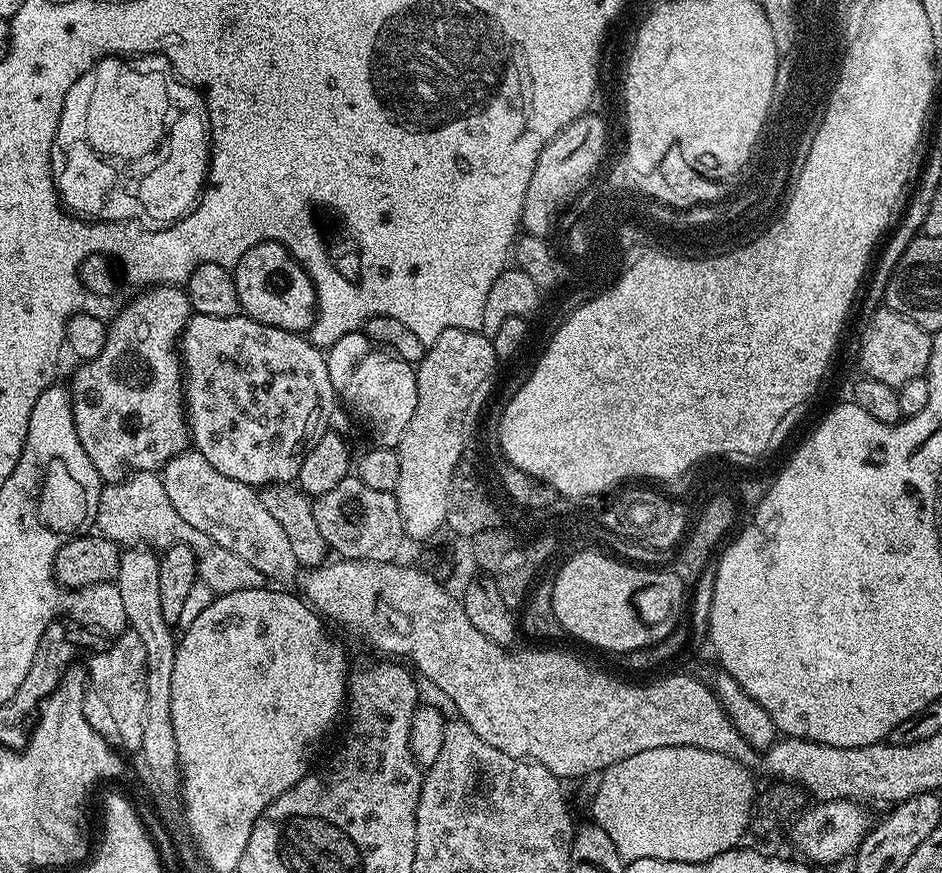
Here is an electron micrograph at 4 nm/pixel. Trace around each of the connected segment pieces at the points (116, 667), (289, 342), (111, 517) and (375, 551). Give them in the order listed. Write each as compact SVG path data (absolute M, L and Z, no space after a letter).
M125 630L111 641L105 652L93 655L89 660L84 713L90 726L102 734L112 749L139 753L142 732L146 730L146 646L142 646L142 638Z
M243 314L231 316L230 318L210 318L209 316L193 315L185 324L184 331L180 334L178 351L182 357L186 419L190 440L195 451L200 452L202 458L206 458L206 462L210 462L210 466L214 466L214 470L218 470L218 474L226 474L226 478L234 478L243 484L264 486L293 483L299 477L305 454L323 432L329 431L328 419L331 418L336 404L338 408L338 397L332 391L325 353L317 348L311 339L305 338L303 335L287 332L269 324L260 324Z
M134 472L127 478L108 482L98 493L100 501L96 504L96 524L99 535L107 540L115 540L121 546L151 546L163 550L175 544L185 544L194 550L196 555L196 575L199 583L210 586L213 594L225 596L238 590L263 588L266 578L246 558L238 558L226 546L218 546L202 530L190 526L178 510L174 510L174 502L170 502L170 494L166 494L163 479L154 472Z
M355 474L342 478L334 490L326 490L326 494L315 497L312 509L314 522L318 522L318 530L322 538L326 538L329 549L345 560L391 564L399 557L396 555L400 547L406 544L402 514L395 495L366 486L366 482L359 480Z

